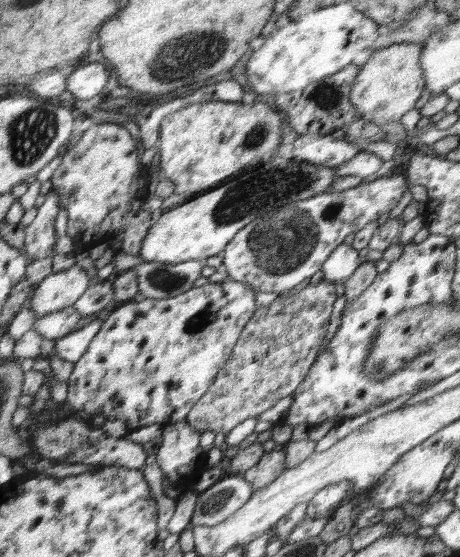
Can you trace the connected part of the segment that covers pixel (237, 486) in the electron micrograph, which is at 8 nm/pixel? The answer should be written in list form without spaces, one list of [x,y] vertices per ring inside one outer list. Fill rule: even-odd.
[[[242,474],[219,480],[198,495],[190,520],[191,527],[221,524],[235,514],[255,491]]]

